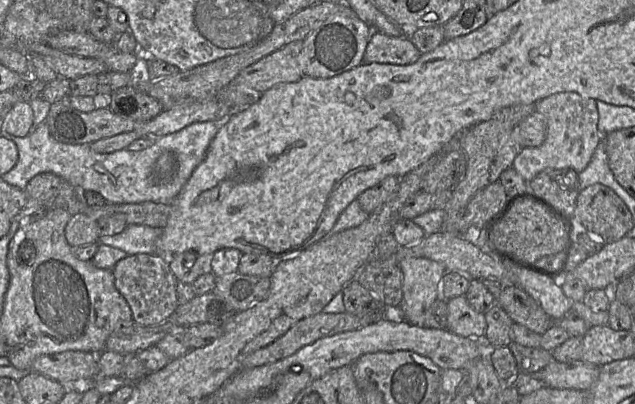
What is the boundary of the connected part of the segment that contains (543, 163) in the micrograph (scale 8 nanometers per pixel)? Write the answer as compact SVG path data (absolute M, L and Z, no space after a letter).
M560 92L537 102L535 112L546 118L546 139L538 147L522 148L515 157L512 168L527 183L545 169L573 169L577 173L583 171L602 139L602 135L597 129L596 100L582 97L576 92Z

